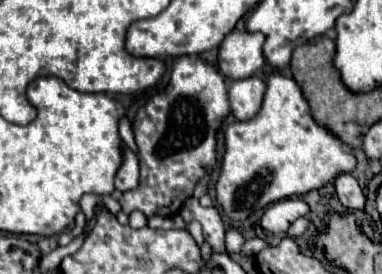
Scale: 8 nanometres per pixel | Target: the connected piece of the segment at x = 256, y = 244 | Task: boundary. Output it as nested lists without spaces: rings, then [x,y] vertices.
[[[258,237],[245,241],[243,248],[241,250],[241,255],[245,257],[254,257],[262,249],[266,248],[266,242]]]

